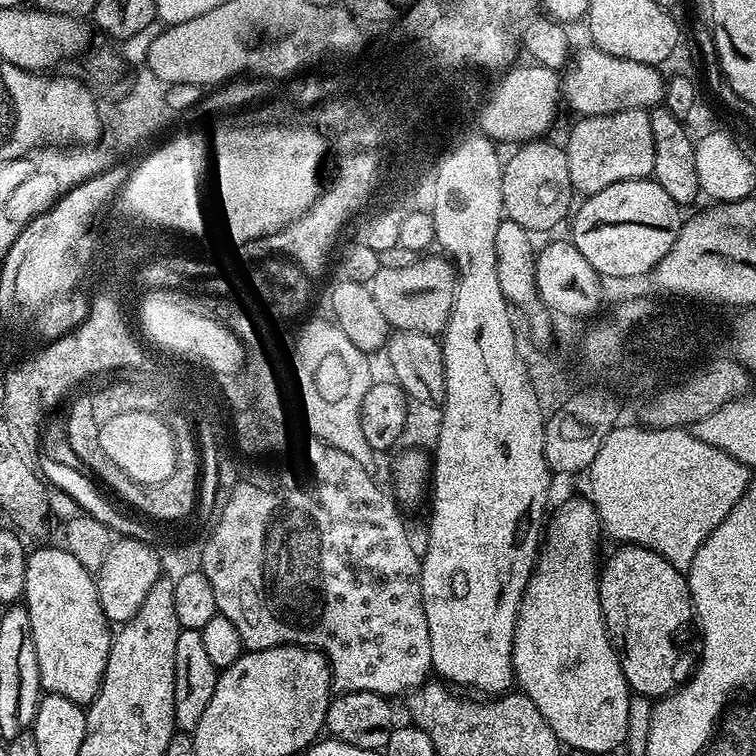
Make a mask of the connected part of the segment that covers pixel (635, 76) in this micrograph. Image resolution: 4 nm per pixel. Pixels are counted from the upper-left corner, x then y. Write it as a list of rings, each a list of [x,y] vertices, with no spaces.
[[[591,50],[580,60],[580,65],[568,76],[568,98],[581,117],[608,116],[631,108],[651,110],[666,96],[666,80],[660,77],[659,67],[614,58],[599,50]]]

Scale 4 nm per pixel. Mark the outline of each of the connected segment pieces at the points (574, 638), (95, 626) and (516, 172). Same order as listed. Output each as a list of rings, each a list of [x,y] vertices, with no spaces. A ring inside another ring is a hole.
[[[581,496],[566,501],[547,521],[536,566],[518,610],[512,643],[512,675],[519,691],[538,706],[538,714],[546,718],[561,745],[568,747],[569,744],[580,752],[612,752],[628,736],[632,704],[628,701],[630,689],[622,674],[620,659],[608,639],[600,605],[598,560],[596,564],[596,551],[602,537],[600,516],[591,499]]]
[[[57,546],[57,548],[40,548],[37,552],[33,551],[28,557],[28,565],[26,566],[26,586],[22,597],[23,603],[26,605],[30,614],[30,630],[34,630],[34,646],[38,654],[38,670],[40,671],[40,686],[45,693],[51,694],[56,698],[68,698],[70,702],[87,706],[96,699],[100,693],[100,687],[104,685],[104,672],[110,654],[110,646],[114,639],[113,629],[110,627],[110,621],[106,618],[106,614],[102,610],[102,602],[98,598],[98,590],[93,573],[84,569],[82,562],[78,562],[78,558],[74,558],[74,554],[70,554],[67,548]]]
[[[547,140],[530,141],[515,149],[514,156],[506,160],[503,165],[503,211],[511,220],[518,222],[520,226],[533,234],[548,232],[558,227],[563,221],[569,219],[574,208],[572,204],[576,198],[576,191],[570,178],[569,160],[567,151],[563,147],[556,147]]]

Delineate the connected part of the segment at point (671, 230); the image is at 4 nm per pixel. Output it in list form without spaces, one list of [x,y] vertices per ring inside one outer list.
[[[645,178],[643,180],[627,180],[626,182],[614,182],[614,186],[606,186],[606,190],[598,190],[591,193],[587,197],[588,200],[584,205],[575,209],[574,215],[571,217],[570,225],[572,224],[572,236],[570,235],[571,243],[576,245],[576,248],[582,254],[582,258],[586,258],[586,262],[590,262],[590,266],[594,266],[594,270],[600,273],[601,277],[608,276],[644,276],[647,277],[652,269],[656,267],[658,262],[662,262],[662,258],[666,258],[666,254],[670,250],[670,246],[674,246],[674,242],[680,233],[680,225],[682,223],[681,205],[674,202],[674,198],[670,198],[670,194],[666,194],[666,190],[662,190],[662,186],[655,178]]]

